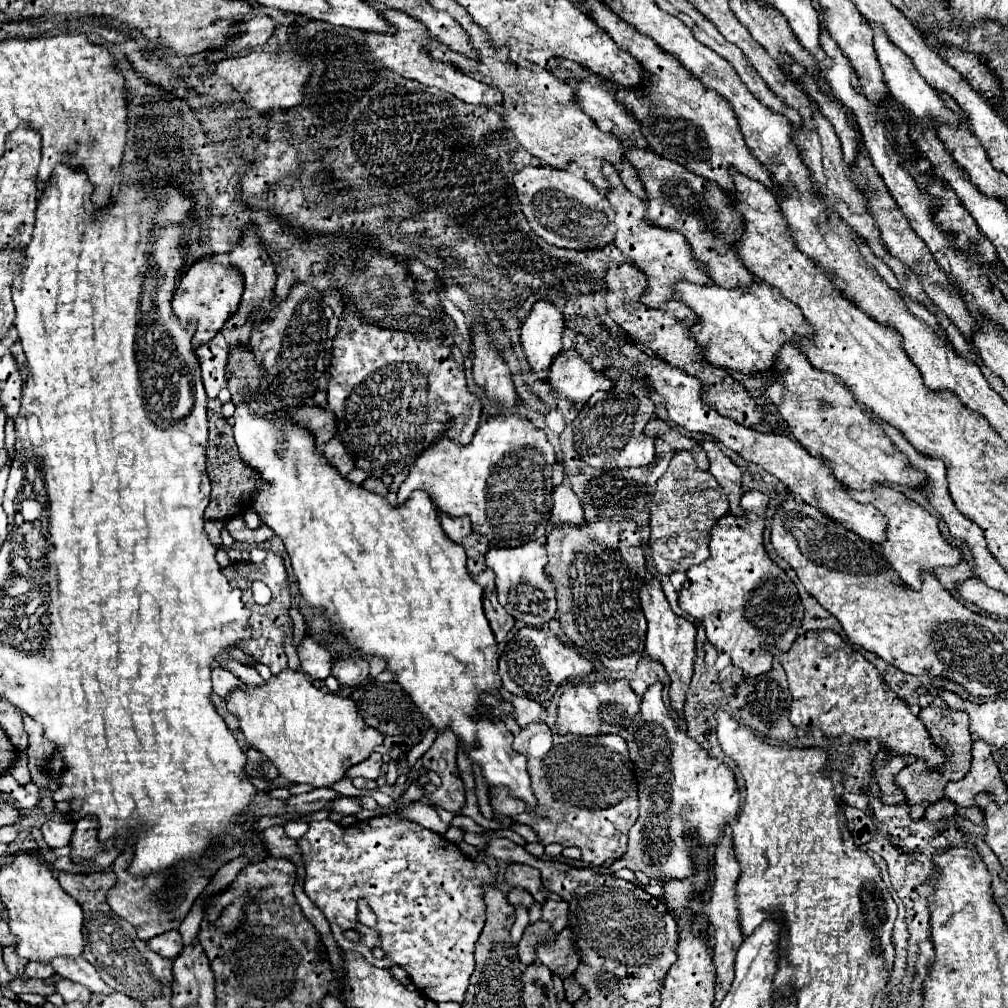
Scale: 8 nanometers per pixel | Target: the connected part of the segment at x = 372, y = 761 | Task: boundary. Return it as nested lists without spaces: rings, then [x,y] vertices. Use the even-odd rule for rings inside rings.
[[[373,752],[365,762],[351,766],[351,768],[347,770],[347,778],[361,776],[361,778],[371,778],[371,780],[375,780],[375,778],[379,776],[379,772],[381,772],[381,764],[383,764],[381,754]]]

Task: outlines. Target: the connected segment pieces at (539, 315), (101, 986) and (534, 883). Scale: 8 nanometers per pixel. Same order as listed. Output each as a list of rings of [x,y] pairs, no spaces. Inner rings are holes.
[[[539,300],[521,326],[521,346],[539,378],[549,376],[555,356],[561,352],[565,316],[547,300]]]
[[[59,956],[59,960],[55,960],[53,968],[61,978],[69,978],[73,982],[79,982],[79,984],[87,986],[93,994],[113,994],[113,988],[109,988],[101,980],[99,972],[83,956],[79,956],[79,960],[63,960]]]
[[[511,864],[507,868],[507,874],[505,874],[505,880],[511,884],[511,886],[521,886],[525,890],[531,892],[531,896],[537,900],[537,902],[545,902],[545,894],[541,890],[541,874],[537,868],[531,868],[531,866],[525,866],[525,864]]]

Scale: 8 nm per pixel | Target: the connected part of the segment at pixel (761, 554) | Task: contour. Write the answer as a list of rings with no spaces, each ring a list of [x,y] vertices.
[[[749,490],[743,494],[741,506],[745,510],[741,518],[727,514],[711,530],[711,542],[709,542],[711,556],[703,564],[687,570],[687,580],[679,592],[679,608],[701,620],[707,632],[707,640],[717,650],[731,654],[733,666],[745,670],[749,676],[757,676],[771,668],[773,660],[771,648],[779,648],[785,652],[795,642],[797,630],[803,620],[803,606],[791,578],[765,552],[763,530],[765,530],[765,510],[769,506],[769,496],[765,496],[759,490]]]

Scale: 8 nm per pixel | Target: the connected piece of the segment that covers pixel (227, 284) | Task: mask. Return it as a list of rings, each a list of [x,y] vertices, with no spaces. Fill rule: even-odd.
[[[199,260],[185,272],[173,296],[173,312],[177,314],[181,324],[187,324],[191,318],[197,320],[193,348],[207,344],[223,328],[223,324],[237,312],[237,306],[241,302],[241,292],[243,292],[243,276],[239,276],[239,270],[233,268],[231,264]]]

